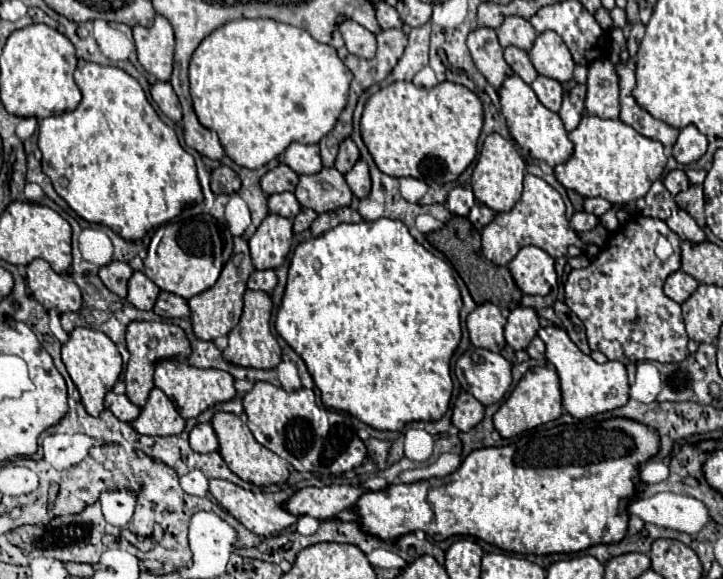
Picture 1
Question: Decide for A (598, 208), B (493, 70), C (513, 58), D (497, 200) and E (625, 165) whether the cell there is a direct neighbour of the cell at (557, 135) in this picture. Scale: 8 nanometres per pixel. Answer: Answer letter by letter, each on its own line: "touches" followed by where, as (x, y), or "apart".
A: apart
B: touches (504, 81)
C: touches (521, 79)
D: touches (518, 147)
E: touches (571, 152)

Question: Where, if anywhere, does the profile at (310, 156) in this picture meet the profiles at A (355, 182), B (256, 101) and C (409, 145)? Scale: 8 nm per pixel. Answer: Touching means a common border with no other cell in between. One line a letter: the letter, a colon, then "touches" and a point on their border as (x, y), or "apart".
A: apart
B: touches (299, 143)
C: apart

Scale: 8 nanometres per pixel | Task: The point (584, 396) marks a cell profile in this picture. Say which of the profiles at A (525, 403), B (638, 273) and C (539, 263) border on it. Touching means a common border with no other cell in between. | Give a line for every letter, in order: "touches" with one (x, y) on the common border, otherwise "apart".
A: touches (559, 384)
B: touches (617, 361)
C: apart

